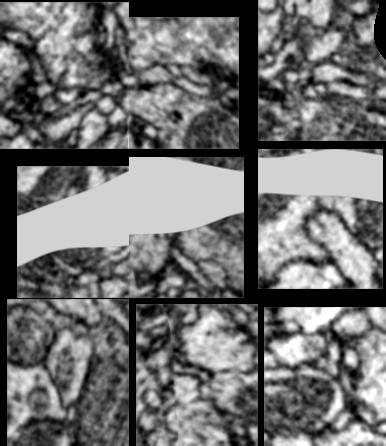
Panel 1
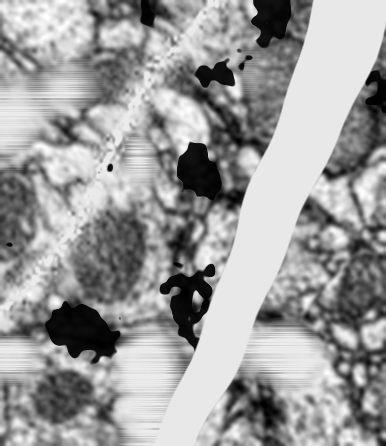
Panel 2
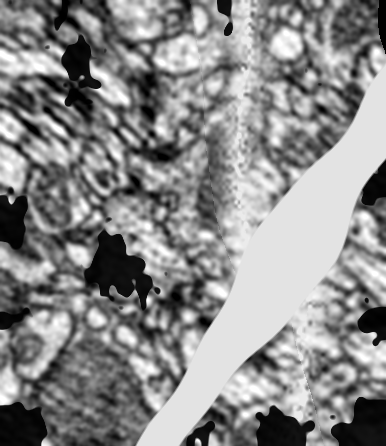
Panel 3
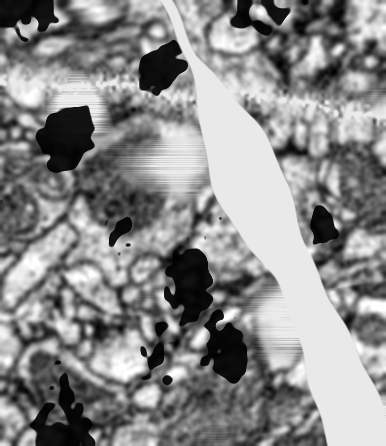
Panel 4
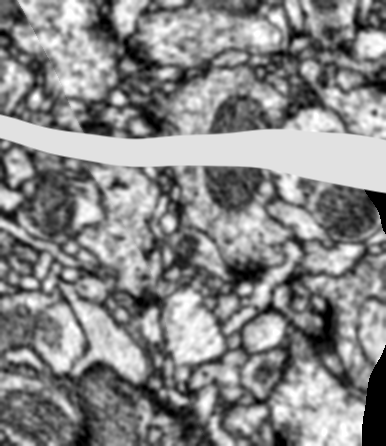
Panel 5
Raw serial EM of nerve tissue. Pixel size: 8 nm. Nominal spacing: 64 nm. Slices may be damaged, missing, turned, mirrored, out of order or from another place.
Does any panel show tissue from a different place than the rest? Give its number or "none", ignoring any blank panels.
none

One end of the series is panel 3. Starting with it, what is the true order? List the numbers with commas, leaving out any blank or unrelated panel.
3, 4, 1, 2, 5

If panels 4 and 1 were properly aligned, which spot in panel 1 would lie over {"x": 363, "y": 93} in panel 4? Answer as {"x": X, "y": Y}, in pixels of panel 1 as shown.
{"x": 67, "y": 85}

